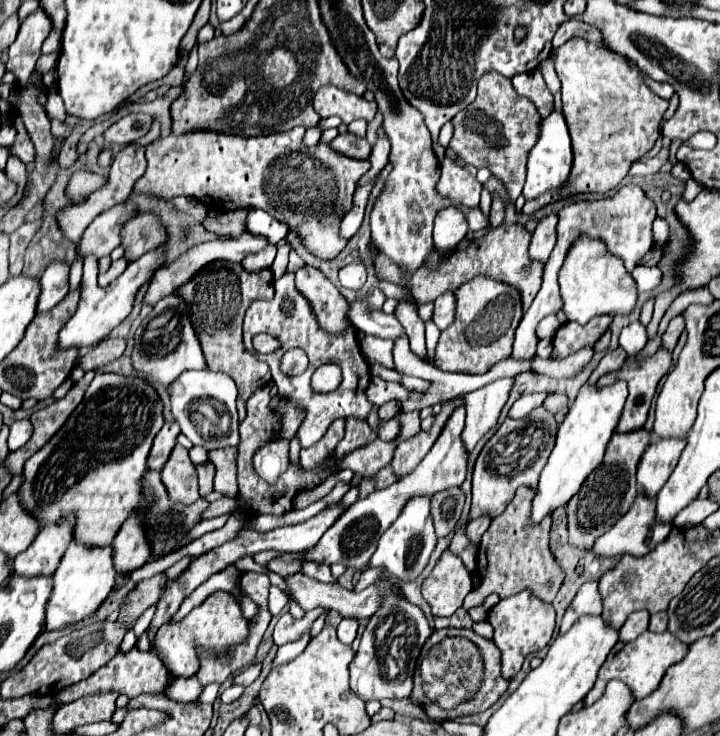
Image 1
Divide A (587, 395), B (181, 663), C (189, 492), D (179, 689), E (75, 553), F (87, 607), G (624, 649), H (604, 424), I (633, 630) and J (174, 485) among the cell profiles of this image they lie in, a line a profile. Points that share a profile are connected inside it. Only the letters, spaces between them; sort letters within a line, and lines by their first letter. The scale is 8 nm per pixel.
A H
B
C J
D
E F
G
I

